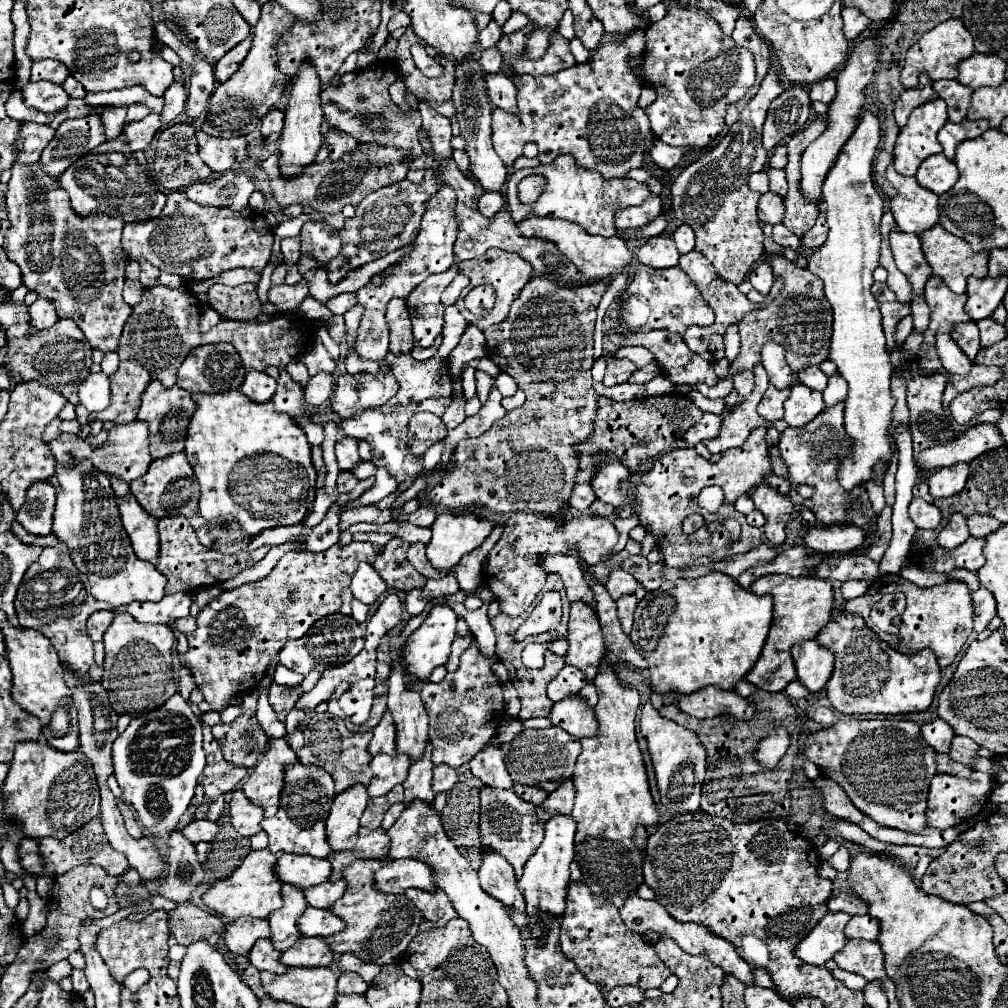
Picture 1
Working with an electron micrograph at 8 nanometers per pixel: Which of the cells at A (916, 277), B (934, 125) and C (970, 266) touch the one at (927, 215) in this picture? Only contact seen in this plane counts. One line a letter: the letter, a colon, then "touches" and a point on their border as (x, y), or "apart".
A: touches (907, 232)
B: touches (900, 172)
C: touches (928, 229)

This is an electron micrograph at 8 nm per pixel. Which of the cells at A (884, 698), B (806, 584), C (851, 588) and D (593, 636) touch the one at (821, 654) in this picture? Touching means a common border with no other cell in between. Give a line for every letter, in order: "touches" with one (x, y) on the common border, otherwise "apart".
A: touches (833, 656)
B: touches (792, 657)
C: apart
D: apart

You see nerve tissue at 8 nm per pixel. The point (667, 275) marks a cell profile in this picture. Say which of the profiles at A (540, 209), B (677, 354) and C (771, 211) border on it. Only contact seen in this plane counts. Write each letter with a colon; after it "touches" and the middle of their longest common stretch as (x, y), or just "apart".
A: apart
B: touches (655, 329)
C: apart

